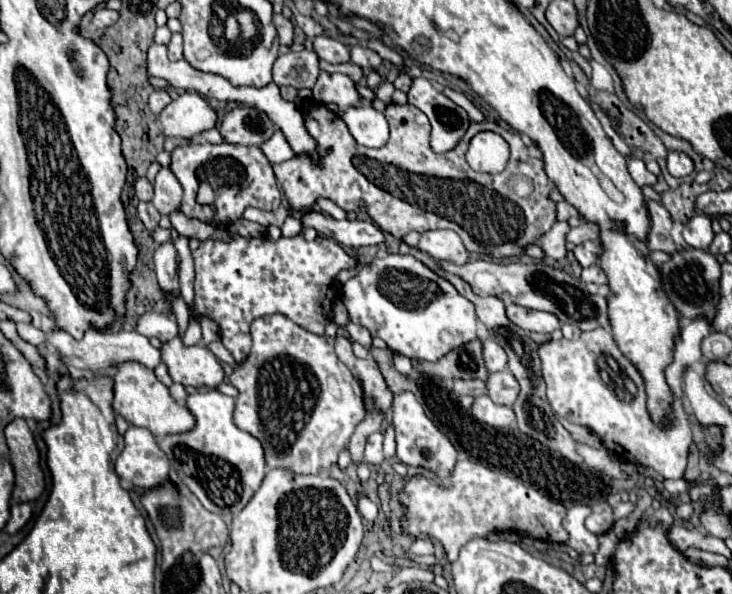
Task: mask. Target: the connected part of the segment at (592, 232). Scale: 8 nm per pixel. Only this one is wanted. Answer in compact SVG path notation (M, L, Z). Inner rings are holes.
M586 222L578 228L572 228L566 238L568 238L568 242L574 242L574 244L580 244L586 240L600 240L600 230L596 230L594 222Z

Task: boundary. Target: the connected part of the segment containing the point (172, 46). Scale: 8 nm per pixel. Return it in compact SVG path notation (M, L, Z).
M172 34L172 40L168 44L168 58L172 61L182 58L182 34Z

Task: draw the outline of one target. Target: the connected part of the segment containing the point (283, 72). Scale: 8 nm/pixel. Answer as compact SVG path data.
M312 50L288 52L284 56L278 56L272 68L272 78L278 86L312 88L318 80L318 74L320 74L320 66Z

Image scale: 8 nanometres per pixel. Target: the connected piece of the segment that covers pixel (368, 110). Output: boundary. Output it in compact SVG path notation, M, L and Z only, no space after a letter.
M368 104L346 108L342 120L346 122L352 138L362 146L380 148L388 140L388 122L384 114Z

